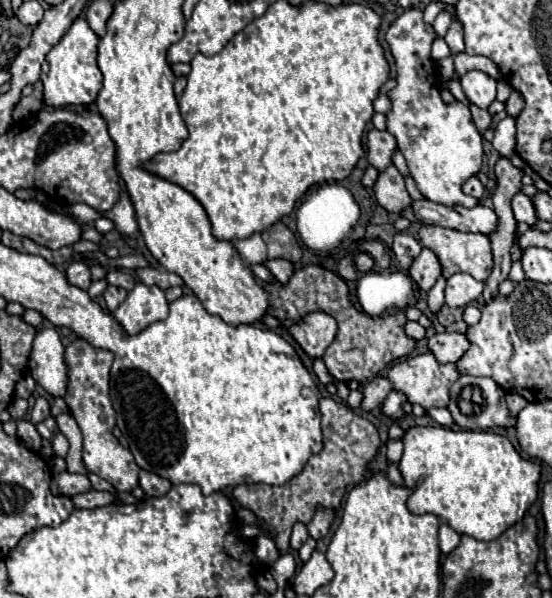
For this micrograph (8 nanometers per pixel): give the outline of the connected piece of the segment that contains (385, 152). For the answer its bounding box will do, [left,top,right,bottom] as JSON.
[367,129,397,173]

